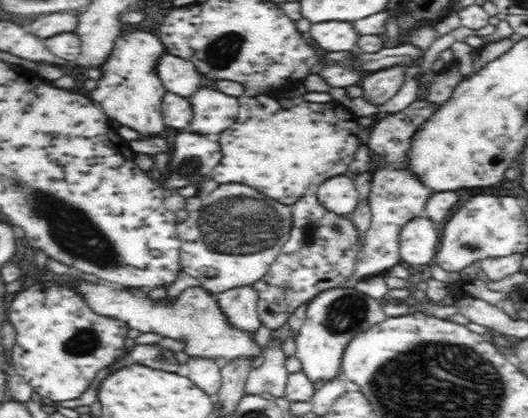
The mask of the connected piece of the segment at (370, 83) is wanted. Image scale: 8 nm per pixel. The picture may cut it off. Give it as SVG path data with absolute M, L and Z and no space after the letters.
M395 64L395 66L367 74L359 83L362 88L362 96L375 106L387 102L407 82L409 66L411 65Z

